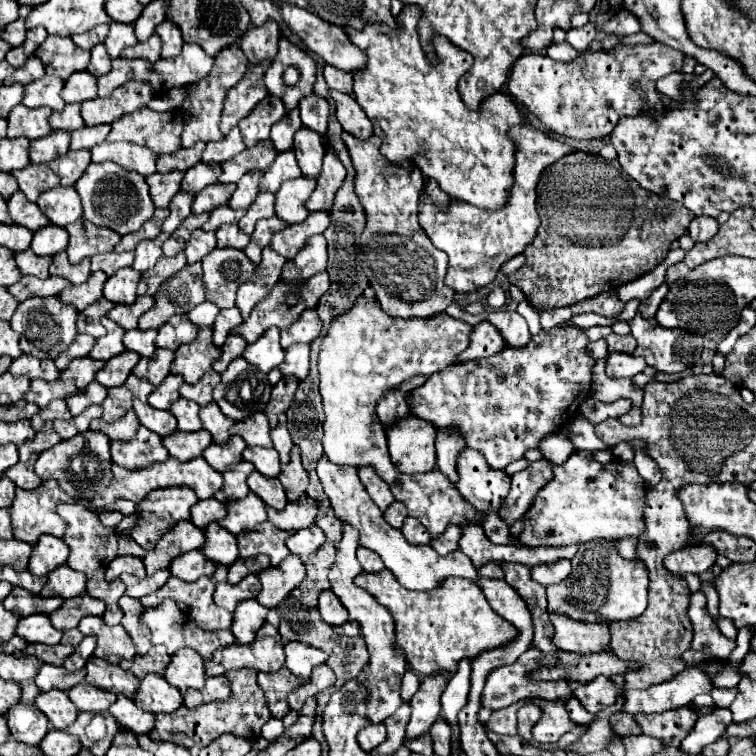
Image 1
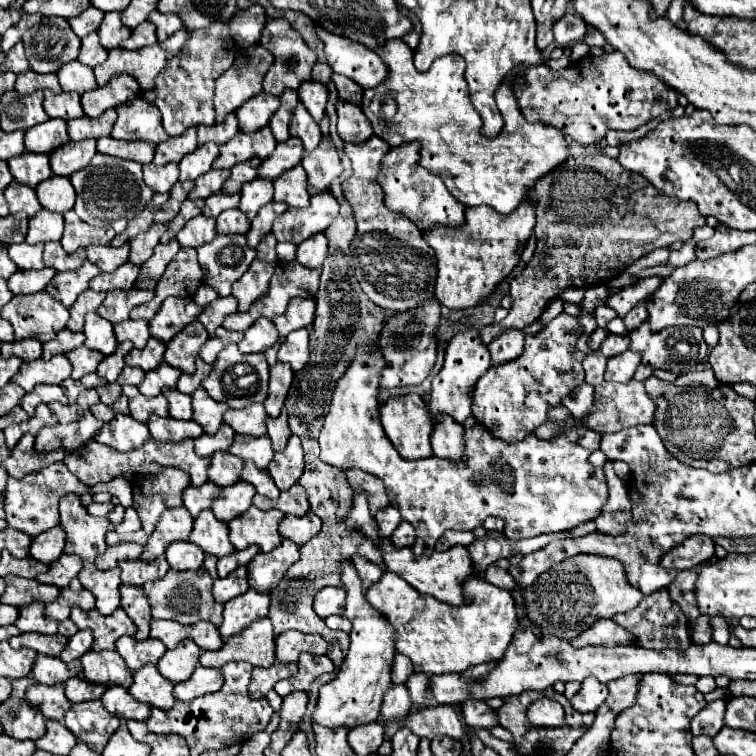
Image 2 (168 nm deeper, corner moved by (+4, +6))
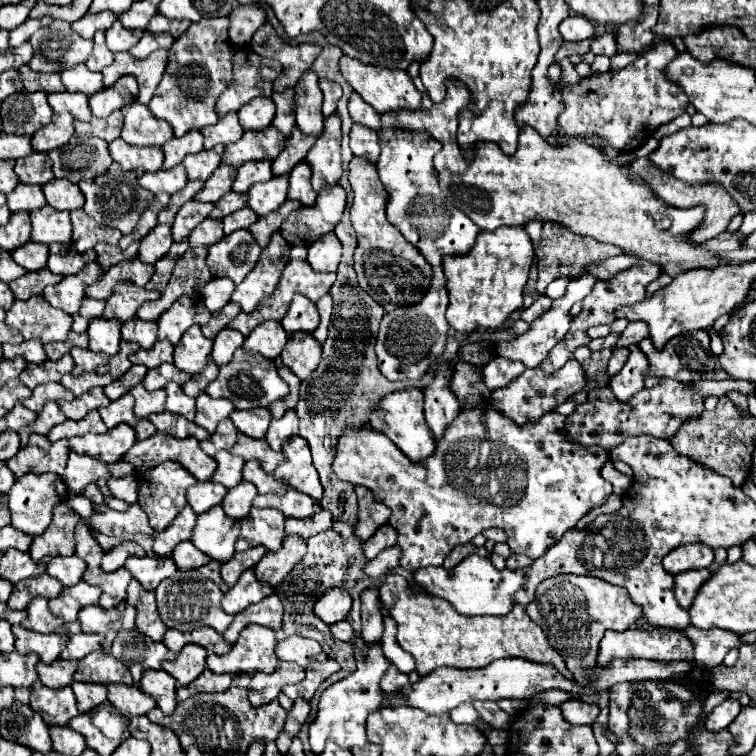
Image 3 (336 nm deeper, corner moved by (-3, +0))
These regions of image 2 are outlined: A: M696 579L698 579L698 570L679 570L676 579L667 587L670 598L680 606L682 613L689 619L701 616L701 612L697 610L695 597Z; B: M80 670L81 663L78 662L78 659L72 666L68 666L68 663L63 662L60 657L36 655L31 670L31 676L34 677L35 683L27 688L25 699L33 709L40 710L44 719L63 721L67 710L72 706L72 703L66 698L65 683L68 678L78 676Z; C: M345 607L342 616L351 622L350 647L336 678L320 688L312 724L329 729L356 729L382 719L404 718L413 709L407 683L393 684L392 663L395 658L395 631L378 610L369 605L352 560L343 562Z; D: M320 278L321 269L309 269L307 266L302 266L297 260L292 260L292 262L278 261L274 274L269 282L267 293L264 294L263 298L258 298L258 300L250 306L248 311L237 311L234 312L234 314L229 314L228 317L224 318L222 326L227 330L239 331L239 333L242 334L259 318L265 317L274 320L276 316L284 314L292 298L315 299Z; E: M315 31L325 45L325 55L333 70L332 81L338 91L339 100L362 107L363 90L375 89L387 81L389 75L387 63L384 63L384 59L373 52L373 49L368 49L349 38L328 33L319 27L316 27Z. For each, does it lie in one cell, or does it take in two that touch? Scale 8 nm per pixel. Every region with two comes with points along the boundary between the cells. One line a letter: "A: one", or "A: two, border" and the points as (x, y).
A: one
B: two, border (35, 683), (50, 684), (64, 685)
C: two, border (392, 683), (383, 693), (380, 706), (381, 716)
D: one
E: two, border (333, 73), (349, 77), (362, 90)

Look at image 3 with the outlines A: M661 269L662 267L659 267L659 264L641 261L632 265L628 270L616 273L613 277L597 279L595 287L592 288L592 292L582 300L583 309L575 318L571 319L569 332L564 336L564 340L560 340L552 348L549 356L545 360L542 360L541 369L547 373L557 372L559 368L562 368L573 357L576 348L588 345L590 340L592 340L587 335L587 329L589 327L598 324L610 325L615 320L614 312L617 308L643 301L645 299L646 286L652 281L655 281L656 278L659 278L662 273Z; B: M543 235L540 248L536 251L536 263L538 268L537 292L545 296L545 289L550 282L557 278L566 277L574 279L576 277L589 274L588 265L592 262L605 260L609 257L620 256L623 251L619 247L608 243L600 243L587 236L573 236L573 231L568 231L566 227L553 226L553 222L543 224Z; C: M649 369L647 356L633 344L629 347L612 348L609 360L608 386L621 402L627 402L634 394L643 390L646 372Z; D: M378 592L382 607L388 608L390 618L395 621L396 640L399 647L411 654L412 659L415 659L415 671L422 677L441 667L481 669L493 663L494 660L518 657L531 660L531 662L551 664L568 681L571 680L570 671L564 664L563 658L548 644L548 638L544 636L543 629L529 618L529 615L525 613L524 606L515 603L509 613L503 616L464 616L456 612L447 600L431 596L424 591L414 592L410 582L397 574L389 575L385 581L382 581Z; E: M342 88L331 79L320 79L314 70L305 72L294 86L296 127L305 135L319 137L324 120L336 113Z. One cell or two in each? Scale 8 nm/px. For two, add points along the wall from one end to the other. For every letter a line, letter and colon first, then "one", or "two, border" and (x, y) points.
A: one
B: one
C: two, border (629, 347), (625, 363), (610, 377)
D: one
E: two, border (320, 79), (317, 85), (322, 96), (321, 113), (325, 117)

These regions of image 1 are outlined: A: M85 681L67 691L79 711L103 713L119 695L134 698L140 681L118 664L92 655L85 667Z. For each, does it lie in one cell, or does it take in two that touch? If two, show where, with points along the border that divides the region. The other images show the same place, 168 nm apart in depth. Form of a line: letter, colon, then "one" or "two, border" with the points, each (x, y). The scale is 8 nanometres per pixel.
A: two, border (84, 681), (111, 691), (117, 696)

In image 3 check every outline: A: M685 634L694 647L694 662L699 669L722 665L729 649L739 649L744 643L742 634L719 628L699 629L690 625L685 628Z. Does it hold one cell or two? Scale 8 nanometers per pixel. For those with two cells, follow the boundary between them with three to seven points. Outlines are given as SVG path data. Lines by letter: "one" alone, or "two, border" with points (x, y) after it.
A: one

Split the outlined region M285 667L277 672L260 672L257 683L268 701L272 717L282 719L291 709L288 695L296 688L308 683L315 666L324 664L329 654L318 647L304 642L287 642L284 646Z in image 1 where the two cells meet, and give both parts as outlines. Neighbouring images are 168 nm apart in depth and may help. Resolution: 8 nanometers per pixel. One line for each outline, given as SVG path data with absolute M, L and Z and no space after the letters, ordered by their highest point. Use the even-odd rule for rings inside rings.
M287 642L284 646L285 668L292 672L293 676L309 679L315 666L324 664L329 654L318 647L304 642Z
M282 667L277 672L258 671L257 683L268 701L272 717L282 719L291 709L288 704L288 695L296 691L299 686L307 684L308 679L293 676L288 668Z

